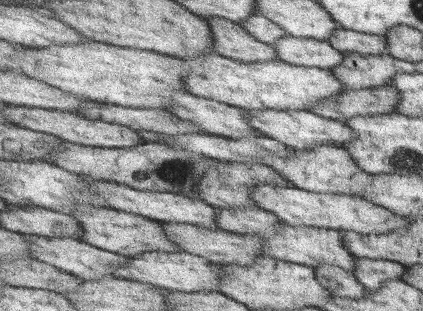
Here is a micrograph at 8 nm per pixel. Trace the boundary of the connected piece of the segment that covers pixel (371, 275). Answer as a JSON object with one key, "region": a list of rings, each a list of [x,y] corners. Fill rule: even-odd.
{"region":[[[357,258],[357,268],[352,273],[358,281],[370,291],[378,290],[380,284],[390,280],[400,280],[405,274],[406,266],[401,263],[385,260]]]}

